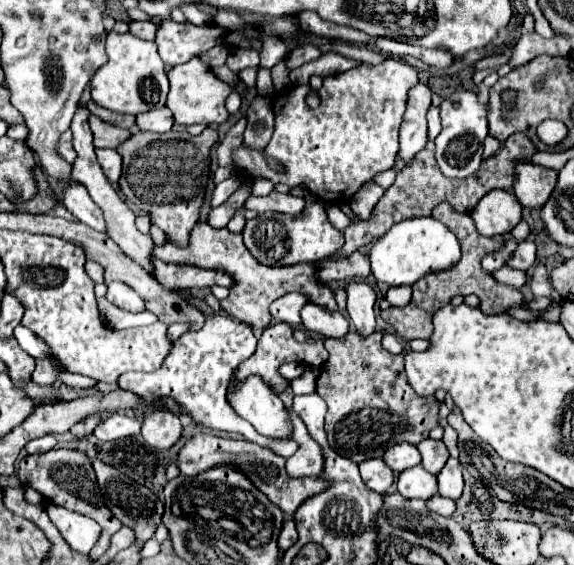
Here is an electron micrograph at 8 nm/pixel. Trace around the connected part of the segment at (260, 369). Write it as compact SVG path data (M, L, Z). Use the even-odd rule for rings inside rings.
M276 322L276 324L270 324L268 330L264 330L264 334L262 334L260 340L258 340L256 352L254 352L246 362L242 362L242 366L238 366L236 376L238 376L238 378L246 378L246 376L250 376L250 374L260 374L260 376L264 378L264 382L268 382L268 384L272 386L274 392L282 392L282 390L288 386L288 380L284 380L284 378L276 372L278 366L284 364L284 362L302 362L315 368L315 362L309 362L309 357L315 357L318 369L325 364L328 358L328 352L324 347L323 340L320 340L320 338L310 338L310 340L306 340L306 342L298 342L298 340L292 336L290 324L286 324L286 322Z

